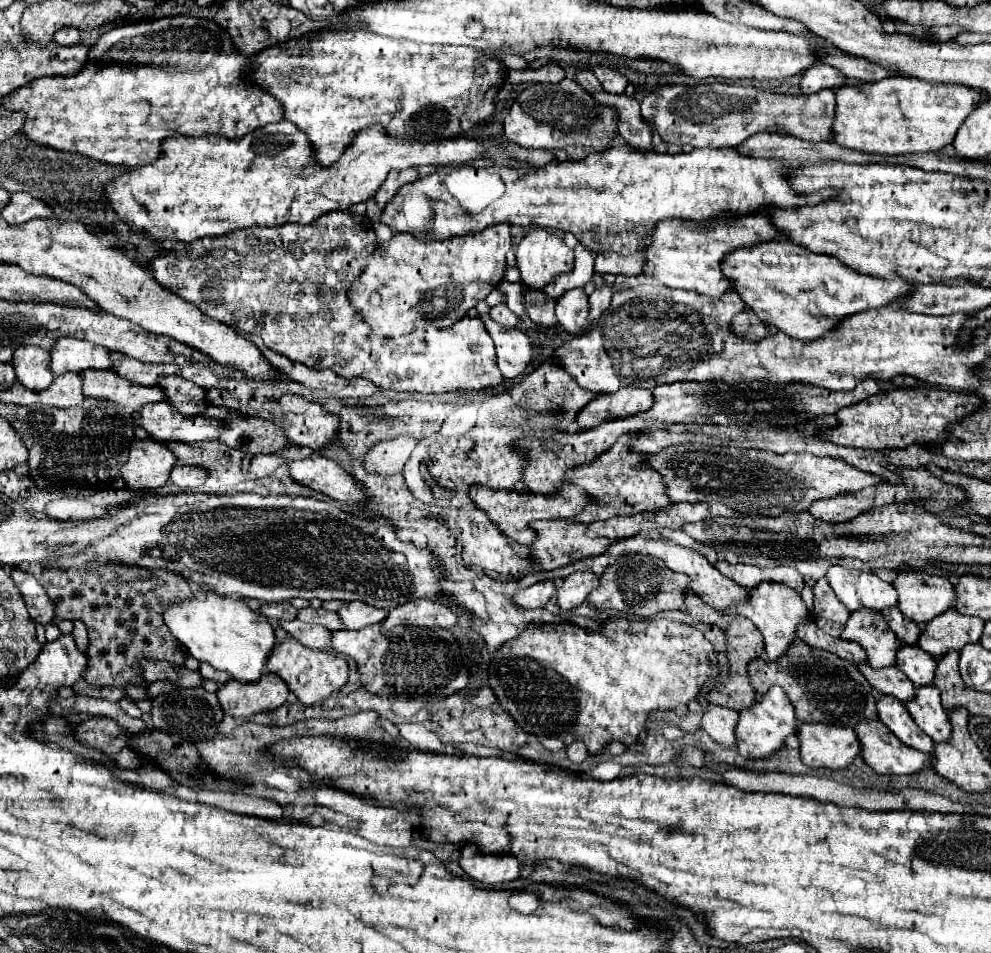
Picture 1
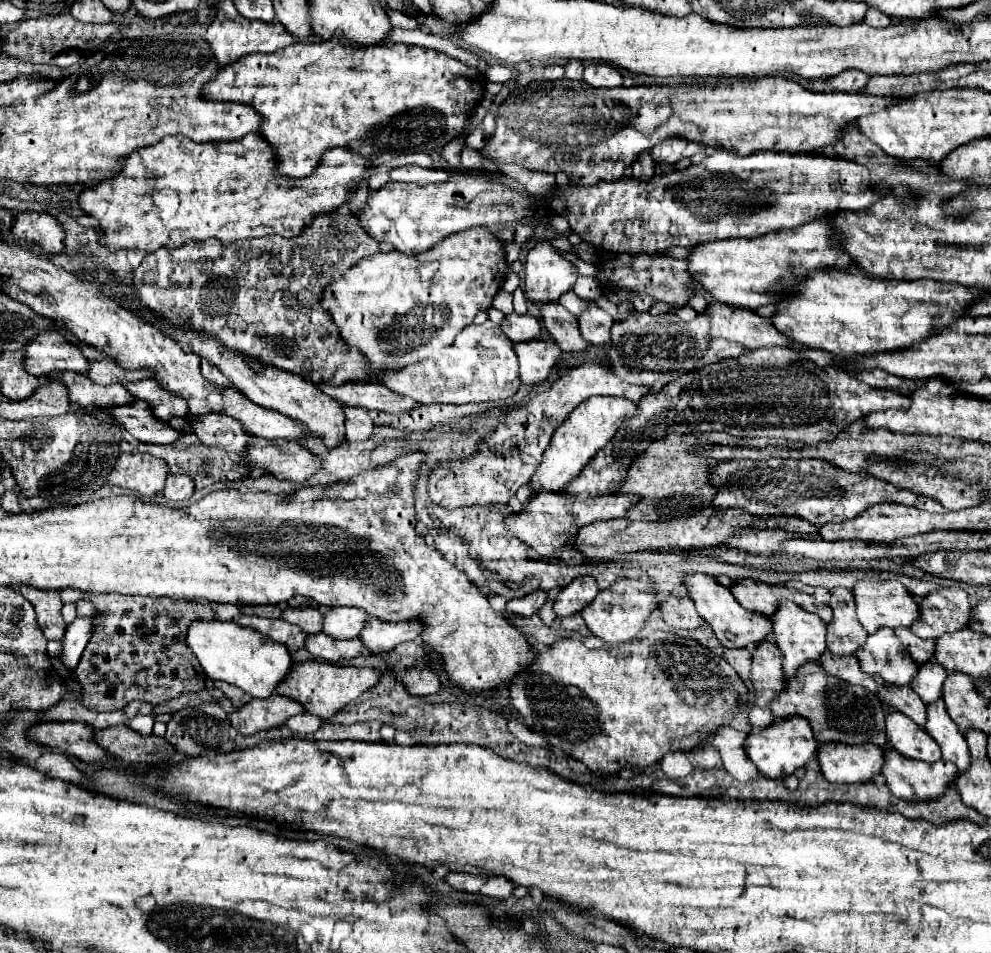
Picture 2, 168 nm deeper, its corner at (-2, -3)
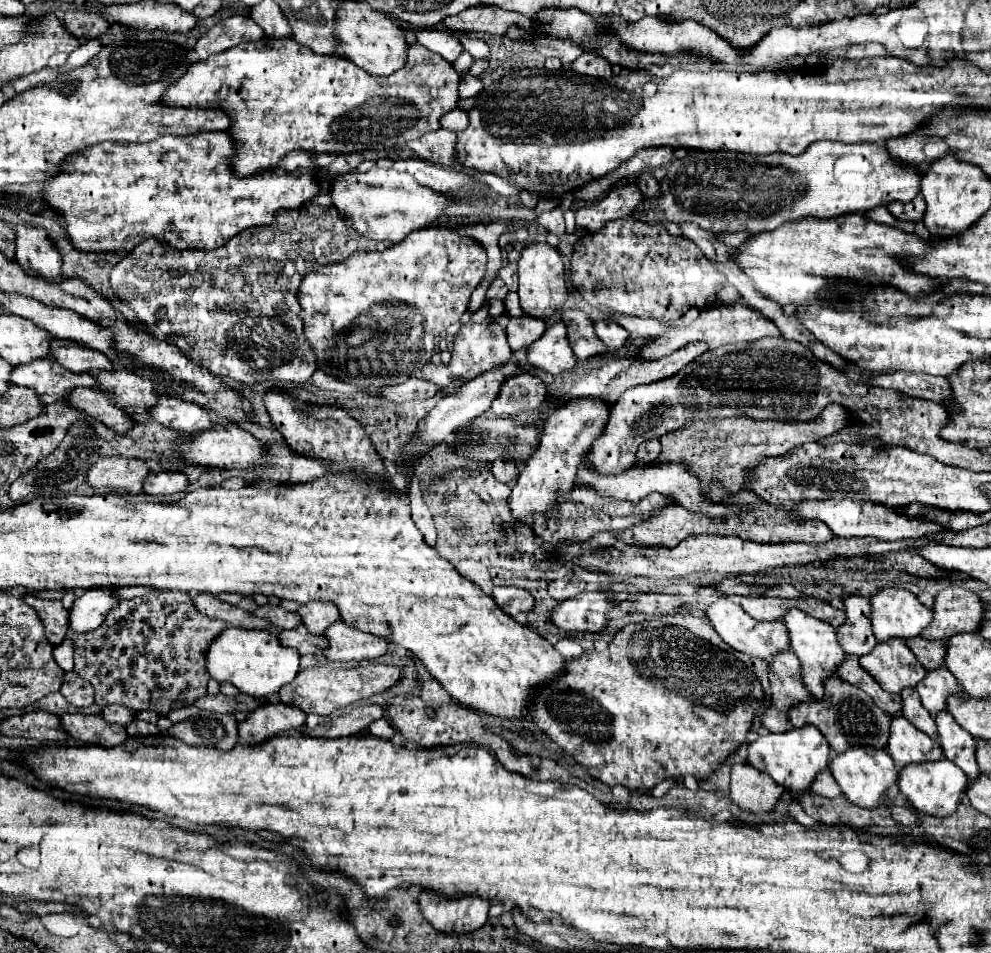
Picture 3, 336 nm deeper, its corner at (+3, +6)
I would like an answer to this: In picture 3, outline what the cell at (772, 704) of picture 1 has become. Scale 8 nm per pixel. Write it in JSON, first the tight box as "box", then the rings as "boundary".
{"box":[748,727,830,793],"boundary":[[[798,727],[788,729],[784,733],[764,733],[748,743],[748,763],[758,771],[768,773],[784,789],[802,793],[810,789],[810,783],[814,781],[816,773],[828,769],[830,747],[816,727]]]}

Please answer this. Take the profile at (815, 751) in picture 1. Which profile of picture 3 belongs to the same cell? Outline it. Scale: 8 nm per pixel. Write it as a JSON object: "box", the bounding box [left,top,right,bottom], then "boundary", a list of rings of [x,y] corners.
{"box":[830,747,900,809],"boundary":[[[848,747],[844,751],[844,755],[836,755],[830,763],[830,771],[832,777],[836,779],[836,783],[840,785],[842,793],[846,795],[848,801],[852,801],[858,807],[866,807],[866,809],[874,809],[880,801],[882,795],[886,795],[886,789],[896,783],[900,769],[896,769],[894,759],[890,759],[888,751],[882,749],[874,749],[874,755],[868,751],[868,747]]]}

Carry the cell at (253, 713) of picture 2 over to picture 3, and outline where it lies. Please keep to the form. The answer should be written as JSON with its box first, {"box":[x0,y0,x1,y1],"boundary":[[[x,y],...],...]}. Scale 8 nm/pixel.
{"box":[238,701,306,745],"boundary":[[[266,701],[248,713],[246,721],[238,723],[238,735],[244,743],[256,745],[280,731],[296,731],[304,725],[304,721],[306,715],[304,711],[298,711],[298,707]]]}

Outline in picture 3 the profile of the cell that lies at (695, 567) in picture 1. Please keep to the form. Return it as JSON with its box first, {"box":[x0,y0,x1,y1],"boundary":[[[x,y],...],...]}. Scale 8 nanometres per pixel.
{"box":[706,599,790,659],"boundary":[[[722,599],[722,601],[716,601],[712,603],[710,607],[706,607],[706,615],[712,623],[712,627],[716,629],[716,633],[736,651],[742,651],[750,657],[760,657],[760,659],[770,659],[774,657],[776,653],[780,651],[786,651],[790,649],[790,643],[788,643],[788,631],[786,631],[786,625],[784,621],[758,621],[750,615],[746,615],[746,611],[742,611],[740,605],[734,605],[732,601],[728,599]]]}

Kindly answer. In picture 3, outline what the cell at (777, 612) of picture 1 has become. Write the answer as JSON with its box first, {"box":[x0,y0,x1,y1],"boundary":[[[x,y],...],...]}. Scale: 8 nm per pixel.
{"box":[784,607,844,699],"boundary":[[[792,607],[786,615],[784,615],[784,623],[788,627],[788,635],[790,635],[790,649],[796,653],[796,657],[802,663],[802,681],[806,683],[806,689],[816,697],[822,699],[824,697],[824,679],[828,675],[832,675],[838,667],[838,663],[844,659],[844,651],[836,641],[836,629],[830,627],[830,623],[822,623],[822,619],[814,619],[812,615],[800,611],[798,607]]]}

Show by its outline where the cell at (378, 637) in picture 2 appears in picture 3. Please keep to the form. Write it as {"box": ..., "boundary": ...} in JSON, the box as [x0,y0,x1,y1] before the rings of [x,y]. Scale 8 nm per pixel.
{"box":[324,619,388,661],"boundary":[[[342,619],[332,623],[324,637],[328,639],[328,649],[324,655],[330,661],[360,661],[360,659],[374,659],[382,657],[388,651],[388,641],[364,631],[358,631],[356,627],[350,627]]]}

